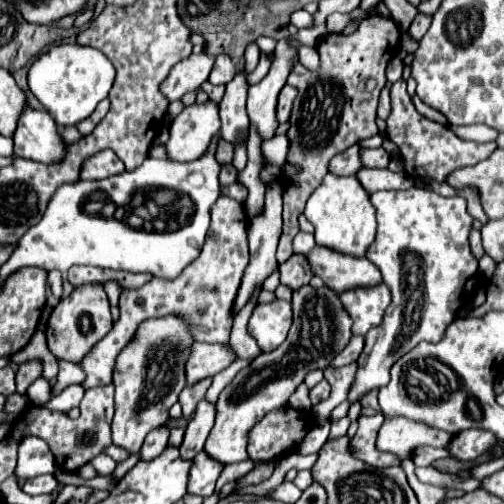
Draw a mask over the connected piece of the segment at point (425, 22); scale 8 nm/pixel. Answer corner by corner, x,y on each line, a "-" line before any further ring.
418,13
418,15
416,15
416,19
412,21
412,25
410,25
408,33
410,33
414,39
422,39
422,35
428,31
430,23
432,23
432,15
424,15
424,13

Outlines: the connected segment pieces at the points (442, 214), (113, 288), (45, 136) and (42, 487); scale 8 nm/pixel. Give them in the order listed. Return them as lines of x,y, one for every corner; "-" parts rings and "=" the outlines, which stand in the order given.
410,187
404,191
376,191
370,195
370,203
376,207
378,233
368,247
366,257
380,269
384,285
388,285
392,293
392,303
382,325
374,327
366,335
366,345
358,359
358,371
348,393
350,403
356,403
360,395
372,389
384,387
390,379
390,367
420,341
440,341
446,335
446,327
456,319
458,309
468,303
478,283
478,261
472,257
468,247
468,233
474,219
466,211
466,199
442,197
424,187
=
108,281
104,284
103,288
108,296
110,305
118,307
121,293
121,288
118,283
116,281
=
26,107
14,133
14,155
36,163
60,163
68,143
60,137
56,121
46,111
=
38,475
38,477
28,479
28,481
22,485
22,489
24,489
28,495
52,493
56,487
58,487
58,481
56,481
54,475

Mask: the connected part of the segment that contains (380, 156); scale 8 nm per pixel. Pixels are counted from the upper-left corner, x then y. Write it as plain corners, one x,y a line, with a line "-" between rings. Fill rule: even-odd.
378,147
378,149
360,149
360,159
364,167
388,167
390,155

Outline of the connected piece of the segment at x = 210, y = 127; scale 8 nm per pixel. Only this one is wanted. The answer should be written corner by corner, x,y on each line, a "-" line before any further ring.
194,103
186,107
170,125
170,139
166,143
172,161
194,161
206,153
212,139
220,135
218,103

